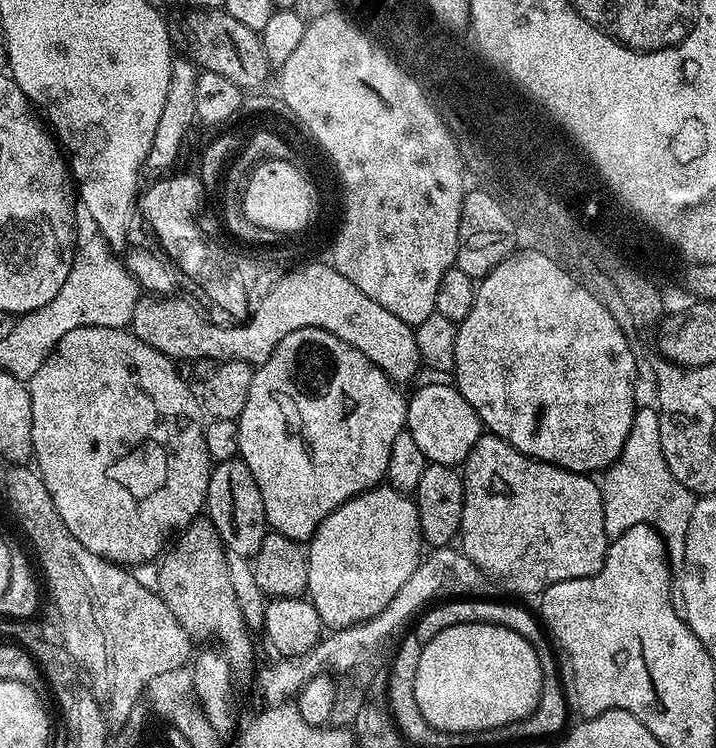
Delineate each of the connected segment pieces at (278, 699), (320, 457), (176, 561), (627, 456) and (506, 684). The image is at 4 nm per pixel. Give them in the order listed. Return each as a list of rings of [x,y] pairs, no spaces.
[[[449,546],[429,551],[421,559],[414,574],[410,574],[410,578],[406,578],[406,582],[398,589],[398,594],[394,594],[394,598],[390,598],[390,602],[382,606],[377,616],[349,628],[329,631],[306,654],[276,658],[273,664],[266,665],[256,676],[256,684],[264,695],[263,703],[271,706],[291,701],[302,690],[302,686],[306,686],[315,676],[343,674],[359,669],[360,663],[378,651],[419,608],[427,609],[444,587],[453,588],[456,591],[453,593],[456,594],[472,594],[475,593],[472,592],[475,588],[480,588],[483,584],[486,584],[484,573],[459,547]]]
[[[321,328],[294,330],[294,334],[286,334],[286,338],[278,342],[274,354],[270,354],[268,361],[253,371],[250,394],[246,394],[246,406],[242,406],[242,414],[238,421],[239,459],[244,461],[250,474],[254,474],[254,482],[258,482],[258,490],[262,494],[262,506],[266,510],[271,531],[280,532],[286,538],[297,542],[307,542],[312,539],[316,527],[322,522],[322,518],[326,518],[326,514],[330,514],[350,498],[377,487],[387,477],[394,438],[398,438],[398,434],[405,431],[408,423],[408,401],[405,393],[400,393],[396,388],[399,387],[394,381],[381,368],[374,366],[374,362],[370,362],[370,358],[366,358],[362,350],[354,350],[354,346],[342,342],[342,338]]]
[[[207,518],[193,520],[175,537],[174,543],[159,561],[158,591],[166,606],[170,606],[174,618],[178,618],[180,625],[188,631],[189,637],[217,636],[225,644],[223,647],[229,660],[237,662],[251,658],[254,636],[248,631],[239,610],[227,568],[227,556],[222,538],[212,521]]]
[[[637,407],[630,434],[622,446],[622,454],[603,473],[600,484],[604,529],[609,541],[618,539],[630,526],[650,524],[664,538],[669,557],[683,558],[686,554],[686,530],[697,497],[670,474],[662,454],[660,413],[655,407]]]
[[[463,624],[462,626],[440,628],[434,632],[436,633],[429,640],[423,641],[414,678],[414,698],[418,698],[418,710],[422,710],[426,722],[430,722],[432,728],[443,732],[476,732],[491,728],[504,728],[507,724],[516,724],[519,720],[524,720],[536,709],[542,694],[543,672],[539,665],[538,654],[535,653],[535,646],[530,641],[502,625]]]

